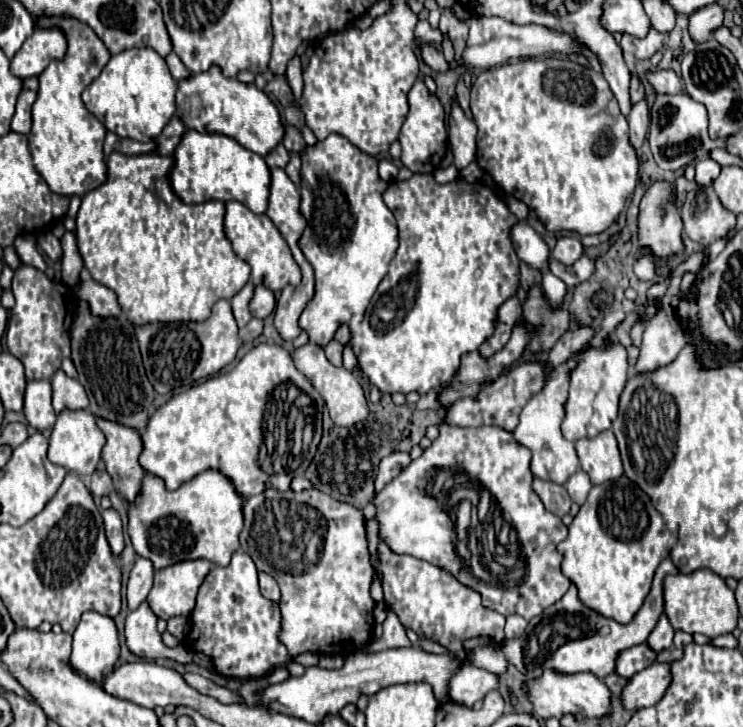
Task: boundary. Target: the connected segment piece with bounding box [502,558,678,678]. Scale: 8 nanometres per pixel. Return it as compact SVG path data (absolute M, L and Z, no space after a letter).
M666 558L654 576L652 590L644 602L644 606L638 610L634 620L630 624L618 624L616 620L604 618L602 614L590 610L584 606L578 598L578 590L572 584L570 590L550 608L546 608L542 614L534 616L524 632L524 640L506 640L502 644L502 650L506 658L526 676L534 678L544 668L554 668L558 672L574 674L574 672L592 672L598 678L606 678L616 670L616 660L622 650L628 650L632 646L644 644L652 628L656 626L660 614L662 614L662 576L678 572L670 558Z

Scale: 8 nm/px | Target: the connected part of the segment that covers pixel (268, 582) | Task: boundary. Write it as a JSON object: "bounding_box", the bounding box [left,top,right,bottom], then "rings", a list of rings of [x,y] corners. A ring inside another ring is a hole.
{"bounding_box":[260,574,280,602],"rings":[[[260,574],[260,590],[262,590],[262,596],[272,600],[272,602],[278,602],[280,600],[280,588],[276,584],[276,580],[270,576],[270,574]]]}

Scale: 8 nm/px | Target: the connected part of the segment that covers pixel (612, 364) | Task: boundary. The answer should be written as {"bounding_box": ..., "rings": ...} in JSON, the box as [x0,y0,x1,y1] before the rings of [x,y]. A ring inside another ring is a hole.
{"bounding_box":[562,342,628,440],"rings":[[[608,342],[604,346],[590,346],[582,352],[576,354],[576,368],[570,370],[570,392],[568,400],[564,404],[566,408],[566,418],[564,418],[564,428],[562,434],[566,440],[580,440],[580,438],[592,438],[598,436],[600,432],[608,430],[612,426],[612,420],[618,416],[618,400],[620,394],[626,386],[628,380],[628,354],[626,348],[620,342]]]}

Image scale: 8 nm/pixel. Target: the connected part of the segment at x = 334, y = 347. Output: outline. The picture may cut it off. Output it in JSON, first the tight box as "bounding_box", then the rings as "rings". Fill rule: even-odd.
{"bounding_box":[324,340,344,366],"rings":[[[332,340],[324,350],[326,350],[326,358],[328,358],[334,366],[342,366],[342,350],[344,350],[344,346],[342,346],[340,342]]]}

